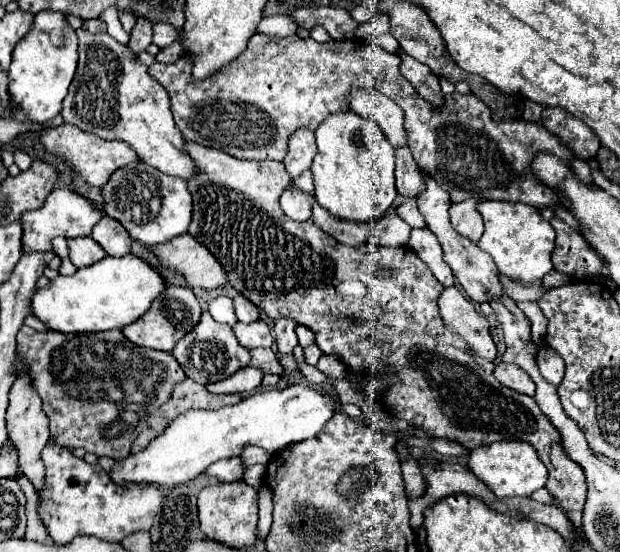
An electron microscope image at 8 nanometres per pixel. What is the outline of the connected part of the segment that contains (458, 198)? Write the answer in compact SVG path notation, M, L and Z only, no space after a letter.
M255 34L255 36L249 40L247 50L245 50L239 58L235 58L235 60L233 60L229 66L225 66L219 74L209 76L209 78L205 78L205 80L201 80L201 82L193 82L193 80L191 80L191 66L193 66L193 62L191 62L189 56L181 56L181 58L179 58L177 62L173 62L173 64L155 62L155 64L149 68L149 74L151 74L155 80L159 80L161 86L169 92L169 98L171 98L171 112L173 112L173 116L175 116L177 128L181 130L181 134L183 134L183 138L185 138L187 142L199 142L199 144L203 144L203 146L211 146L211 148L223 150L223 152L227 152L227 154L231 154L231 156L235 156L235 158L245 158L245 160L283 160L285 154L287 154L289 136L291 136L295 130L299 130L299 128L317 130L317 126L319 126L329 114L333 114L333 112L349 112L349 110L351 110L351 106L349 106L349 90L351 90L351 88L371 88L371 90L379 90L379 92L383 92L385 96L389 96L391 100L395 100L397 106L403 108L403 112L405 112L405 130L407 130L407 136L409 136L409 140L411 140L413 158L415 158L415 162L419 164L419 168L421 168L429 178L435 178L435 182L437 182L439 186L443 186L443 190L447 190L451 204L463 202L463 200L467 200L467 198L479 198L479 200L523 202L523 204L529 204L529 206L535 206L535 208L559 206L559 196L557 196L553 190L549 190L547 186L543 186L541 182L537 182L537 180L533 178L533 174L531 174L531 160L533 160L533 156L535 156L539 150L547 150L547 152L555 154L559 160L563 160L563 162L567 162L567 164L573 160L571 150L565 148L565 146L561 144L561 140L559 140L555 134L551 134L547 128L537 126L537 124L527 122L527 120L501 120L501 122L495 122L495 120L491 118L491 110L489 110L489 108L485 106L485 102L481 102L475 94L463 94L463 96L457 94L457 92L455 92L455 94L447 94L447 96L443 96L443 104L435 110L435 108L433 108L427 100L423 100L423 98L417 94L417 90L399 74L399 64L401 64L401 56L399 56L399 54L389 54L389 52L385 52L381 46L377 46L377 44L373 44L373 42L363 42L363 40L341 40L341 42L337 42L337 40L329 40L329 42L319 44L319 42L315 42L313 38L301 40L297 34L285 36L285 38L277 38L277 36L269 36L269 34Z

